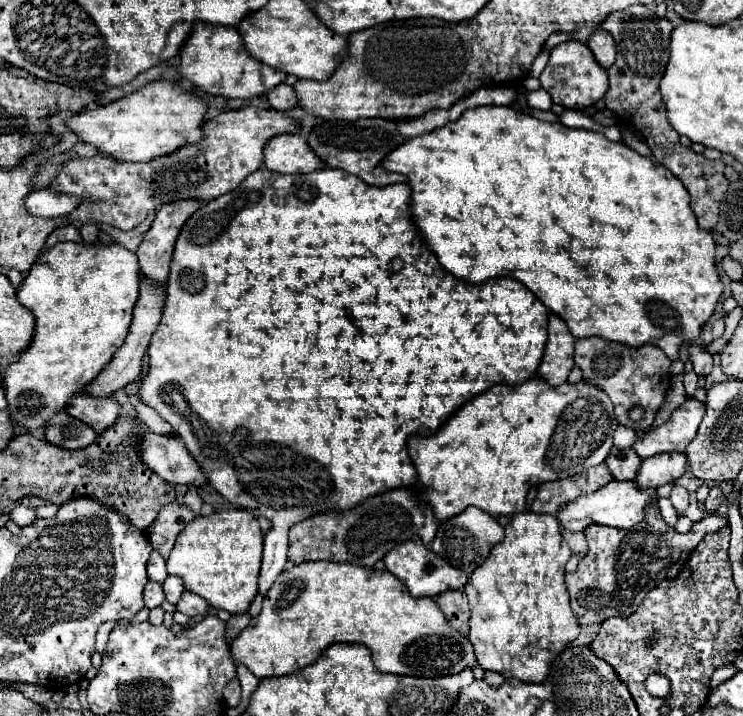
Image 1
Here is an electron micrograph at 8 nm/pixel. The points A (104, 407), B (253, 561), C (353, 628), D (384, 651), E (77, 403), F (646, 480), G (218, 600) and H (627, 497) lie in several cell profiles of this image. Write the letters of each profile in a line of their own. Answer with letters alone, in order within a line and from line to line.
A E
B G
C D
F
H

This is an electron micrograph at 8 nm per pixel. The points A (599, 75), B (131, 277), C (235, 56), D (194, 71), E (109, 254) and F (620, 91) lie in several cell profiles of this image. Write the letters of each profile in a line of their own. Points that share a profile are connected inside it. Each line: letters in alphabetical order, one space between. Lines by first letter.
A
B E
C D
F

